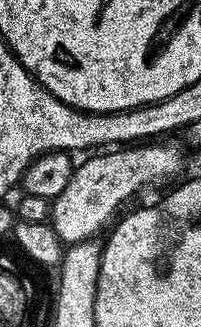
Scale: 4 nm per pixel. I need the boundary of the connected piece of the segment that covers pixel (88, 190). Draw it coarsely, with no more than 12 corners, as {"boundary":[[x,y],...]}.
{"boundary":[[172,140],[96,152],[50,204],[61,243],[95,239],[135,194],[179,179]]}

